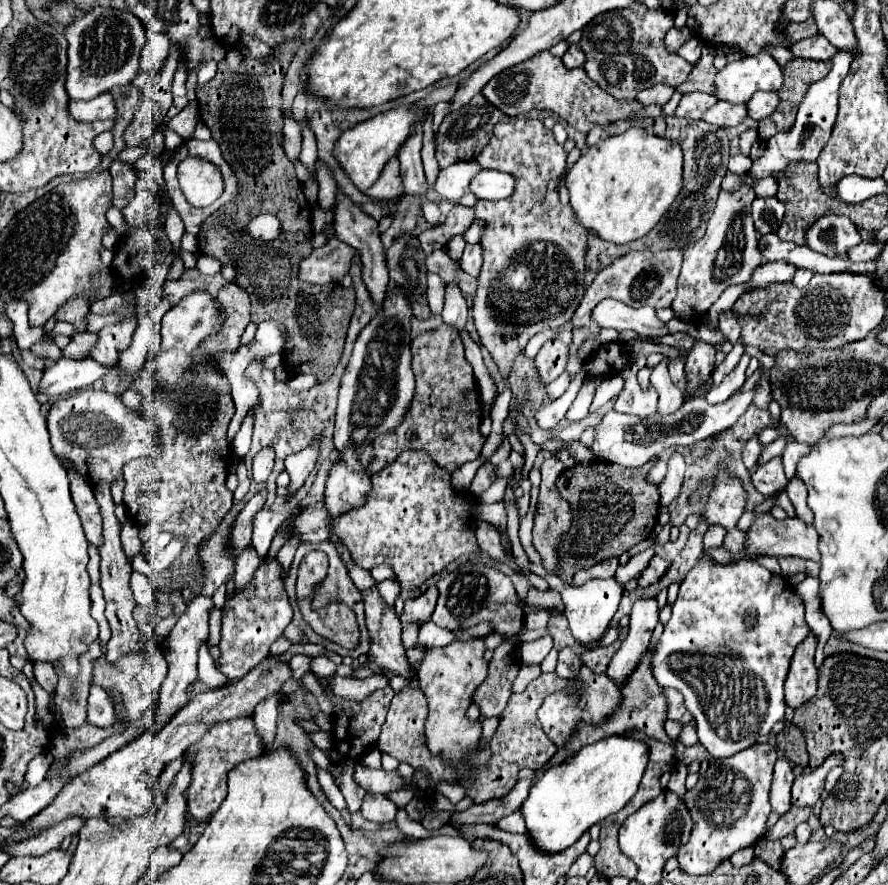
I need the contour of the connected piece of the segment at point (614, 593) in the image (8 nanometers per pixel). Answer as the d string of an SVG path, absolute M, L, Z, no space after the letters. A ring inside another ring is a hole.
M531 561L530 569L533 573L536 570L537 575L542 575L557 593L561 593L563 603L565 603L565 617L569 621L569 627L571 627L571 633L573 633L575 641L579 641L583 645L587 641L597 641L605 633L607 625L611 623L611 619L613 619L613 615L615 615L615 611L619 607L623 591L625 591L623 585L615 577L609 577L609 579L591 579L585 585L581 585L581 587L569 587L557 575L542 572L543 567L540 568L540 565L536 565Z

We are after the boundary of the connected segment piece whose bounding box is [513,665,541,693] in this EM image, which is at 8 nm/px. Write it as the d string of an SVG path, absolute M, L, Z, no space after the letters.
M523 665L523 667L519 669L515 681L513 681L513 693L521 693L535 677L539 677L539 673L541 673L539 667L525 667L525 665Z

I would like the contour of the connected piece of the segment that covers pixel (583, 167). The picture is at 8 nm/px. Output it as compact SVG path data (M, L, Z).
M637 125L629 127L625 133L617 137L601 139L599 143L583 149L581 159L573 165L573 169L569 169L567 175L569 205L575 213L575 219L581 227L595 233L599 239L615 245L627 245L635 239L645 237L659 223L659 219L667 213L667 209L679 195L683 187L681 165L683 153L675 141L647 133L643 127Z

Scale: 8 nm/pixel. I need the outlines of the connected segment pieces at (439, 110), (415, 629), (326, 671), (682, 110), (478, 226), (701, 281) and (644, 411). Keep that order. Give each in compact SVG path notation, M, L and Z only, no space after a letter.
M449 101L439 102L434 106L434 114L433 114L433 135L437 133L437 127L440 126L443 119L448 115L449 111Z
M409 623L403 627L401 631L401 641L403 641L403 647L405 649L413 649L417 645L417 635L419 635L419 627L423 623Z
M326 656L315 657L310 664L310 670L318 677L331 677L337 674L336 665Z
M685 93L675 109L675 117L685 117L685 119L701 119L701 115L713 107L717 103L717 99L709 93Z
M475 221L475 223L467 229L467 233L463 235L463 237L465 237L465 241L467 241L467 243L479 243L483 229L485 229L483 221Z
M741 187L735 193L719 193L705 237L689 245L683 253L683 269L677 281L677 295L671 305L678 318L681 315L683 321L699 319L728 286L747 283L751 273L763 265L763 257L757 251L757 233L751 219L753 199L755 193L751 187Z
M637 355L637 359L627 365L619 375L625 379L625 387L621 391L621 395L617 397L613 409L617 413L627 413L627 415L635 415L639 419L651 419L657 411L657 391L653 385L649 385L647 389L643 389L637 379L635 373L641 369L641 355Z

